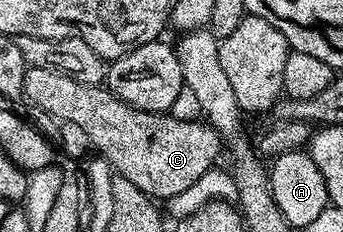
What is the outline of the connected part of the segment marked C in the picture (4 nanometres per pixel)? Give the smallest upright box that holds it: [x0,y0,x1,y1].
[22,68,224,200]

